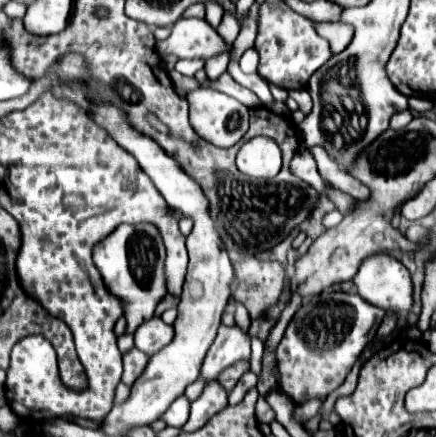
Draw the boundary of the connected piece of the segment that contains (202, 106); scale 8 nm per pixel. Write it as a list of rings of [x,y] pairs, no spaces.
[[[212,88],[194,90],[186,96],[186,100],[190,104],[190,124],[194,126],[196,134],[202,140],[206,140],[214,146],[220,146],[220,148],[230,148],[246,134],[246,130],[248,130],[248,108],[242,102],[238,102],[238,100],[234,100],[222,92],[216,92]]]

